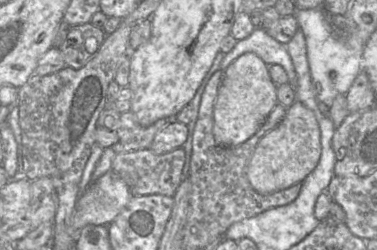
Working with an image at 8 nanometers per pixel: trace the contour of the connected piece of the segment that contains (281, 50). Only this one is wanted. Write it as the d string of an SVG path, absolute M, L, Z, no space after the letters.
M255 28L247 38L238 40L234 48L224 55L219 70L225 71L235 59L248 52L255 53L267 65L282 66L287 74L288 83L295 88L297 75L286 44L273 39L264 28Z

